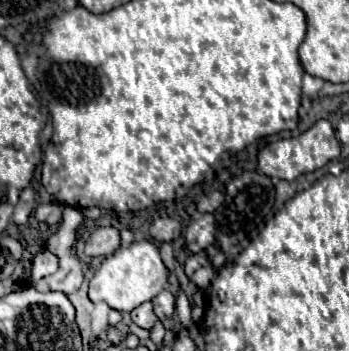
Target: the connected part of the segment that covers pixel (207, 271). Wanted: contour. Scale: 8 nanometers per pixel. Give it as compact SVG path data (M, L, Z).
M207 265L195 271L191 277L191 280L197 285L197 287L207 290L211 284L213 277L214 270L210 265Z

